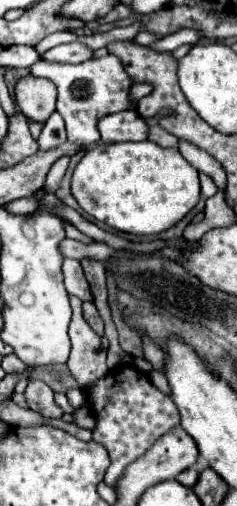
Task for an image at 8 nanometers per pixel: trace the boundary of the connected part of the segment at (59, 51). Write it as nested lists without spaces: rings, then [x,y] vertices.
[[[66,43],[66,45],[58,45],[50,51],[46,51],[42,55],[42,59],[46,61],[58,61],[58,63],[84,63],[94,59],[94,49],[84,45],[84,43]]]

